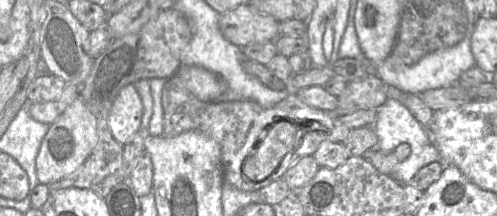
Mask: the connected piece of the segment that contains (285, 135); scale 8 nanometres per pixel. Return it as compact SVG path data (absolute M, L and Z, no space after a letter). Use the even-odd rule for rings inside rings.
M281 120L269 129L267 136L246 157L242 166L243 174L254 182L268 177L294 146L297 127Z

